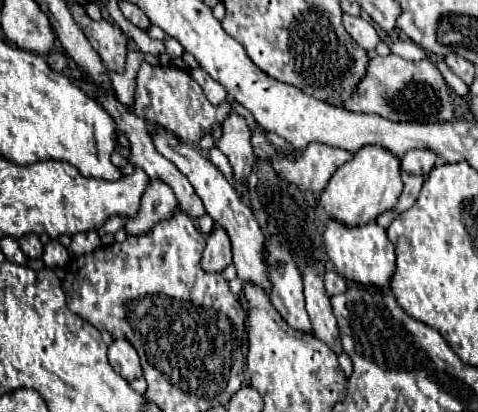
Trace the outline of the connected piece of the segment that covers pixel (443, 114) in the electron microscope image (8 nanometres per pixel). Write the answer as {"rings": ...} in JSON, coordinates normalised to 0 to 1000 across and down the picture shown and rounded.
{"rings":[[[824,129],[795,138],[778,133],[766,182],[745,206],[741,226],[720,245],[720,265],[741,274],[782,274],[812,294],[849,299],[933,299],[946,294],[950,260],[933,221],[925,177],[900,148],[849,148]]]}

